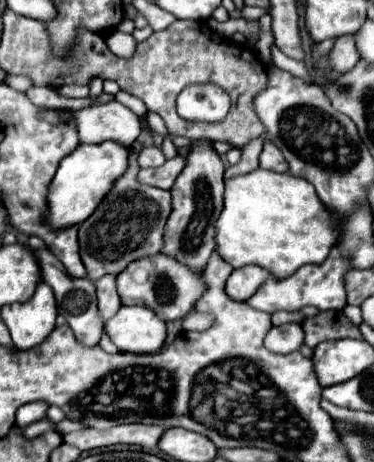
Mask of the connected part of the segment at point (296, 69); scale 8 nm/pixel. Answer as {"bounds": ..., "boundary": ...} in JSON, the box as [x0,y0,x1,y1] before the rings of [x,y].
{"bounds":[271,44,311,83],"boundary":[[[272,44],[271,52],[272,52],[272,62],[274,65],[290,72],[291,74],[295,74],[297,77],[304,79],[308,83],[311,82],[304,62],[288,58],[278,48],[276,48],[274,44]]]}

